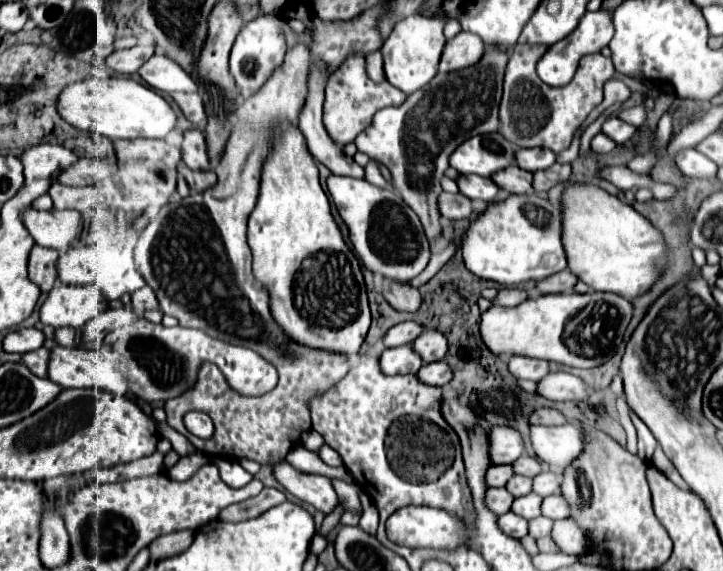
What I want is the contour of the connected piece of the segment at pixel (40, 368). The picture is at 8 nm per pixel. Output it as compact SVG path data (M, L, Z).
M40 347L40 351L30 351L22 355L22 361L30 367L30 371L38 377L48 377L48 363L50 363L50 351L46 347Z

